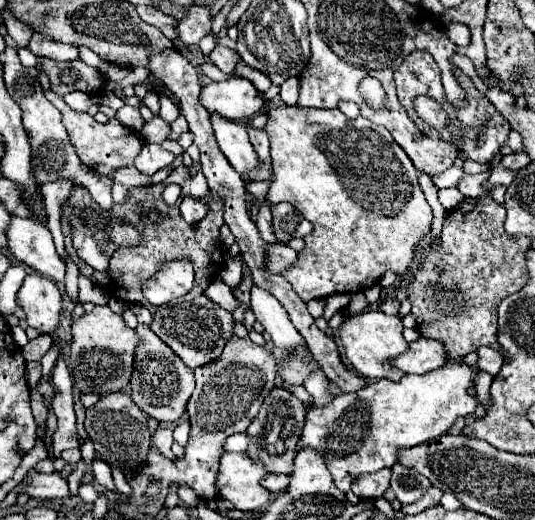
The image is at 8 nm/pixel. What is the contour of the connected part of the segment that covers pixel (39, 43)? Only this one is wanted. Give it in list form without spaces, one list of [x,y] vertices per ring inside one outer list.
[[[33,33],[28,41],[28,49],[38,57],[56,59],[56,61],[68,61],[68,59],[78,59],[78,47],[64,45],[49,36],[41,33]]]

